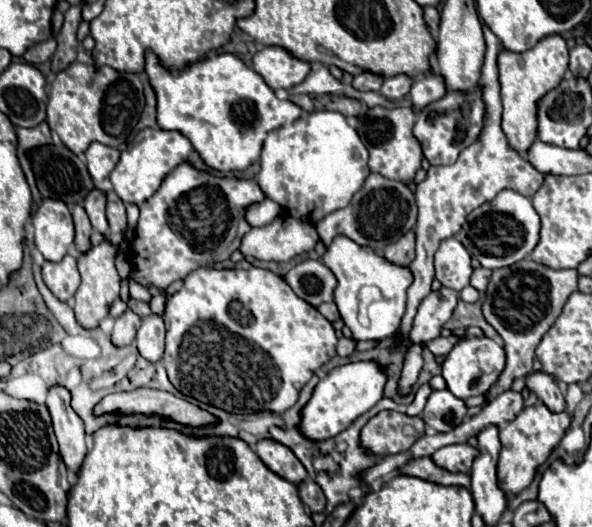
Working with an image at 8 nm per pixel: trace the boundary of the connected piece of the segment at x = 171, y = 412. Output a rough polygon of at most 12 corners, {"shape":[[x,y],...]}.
{"shape":[[138,388],[110,394],[94,412],[156,412],[206,426],[212,414],[168,392]]}

